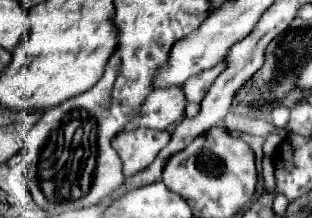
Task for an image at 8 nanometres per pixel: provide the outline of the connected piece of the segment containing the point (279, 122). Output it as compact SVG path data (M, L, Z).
M284 106L274 108L274 112L272 112L272 124L276 128L284 128L286 122L288 122L288 118L290 118L290 110L288 108L284 108Z

